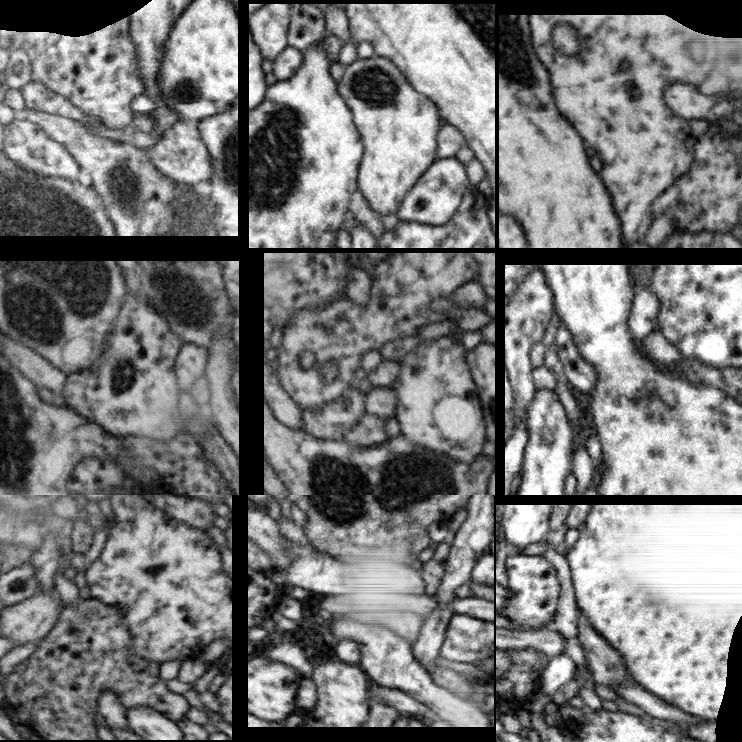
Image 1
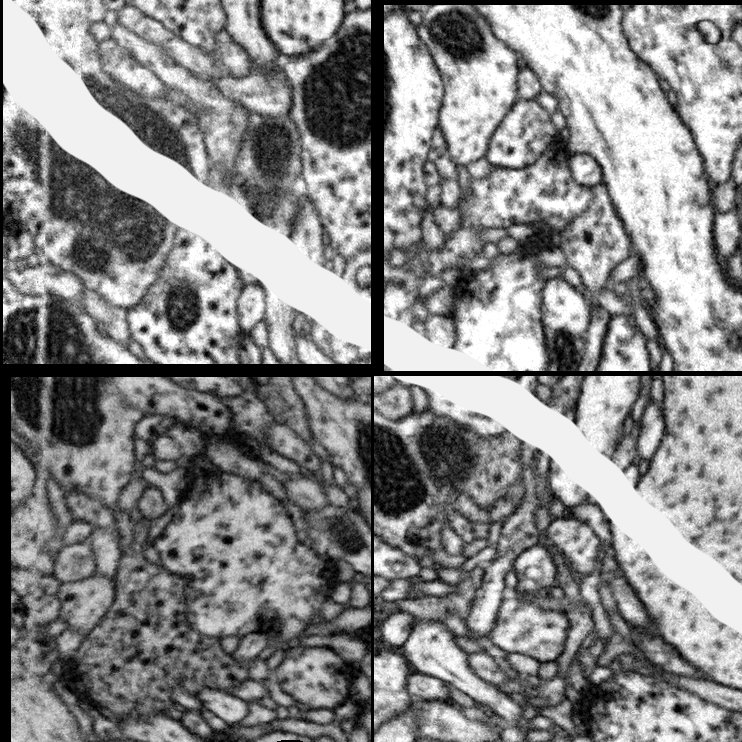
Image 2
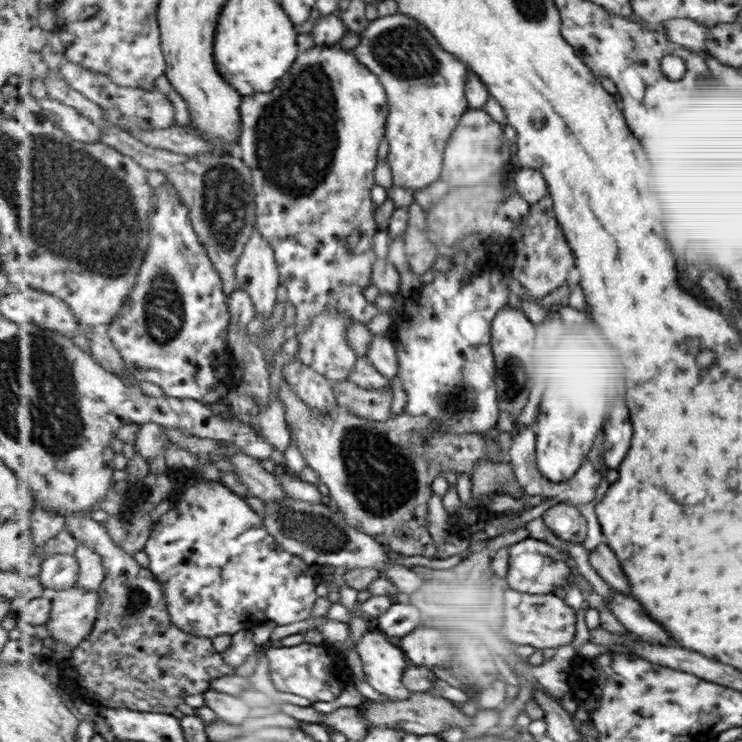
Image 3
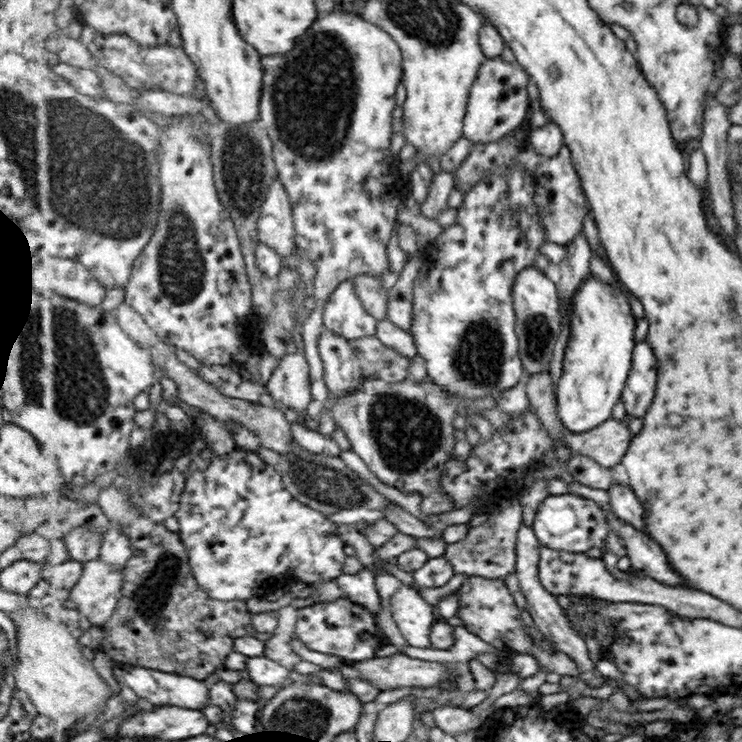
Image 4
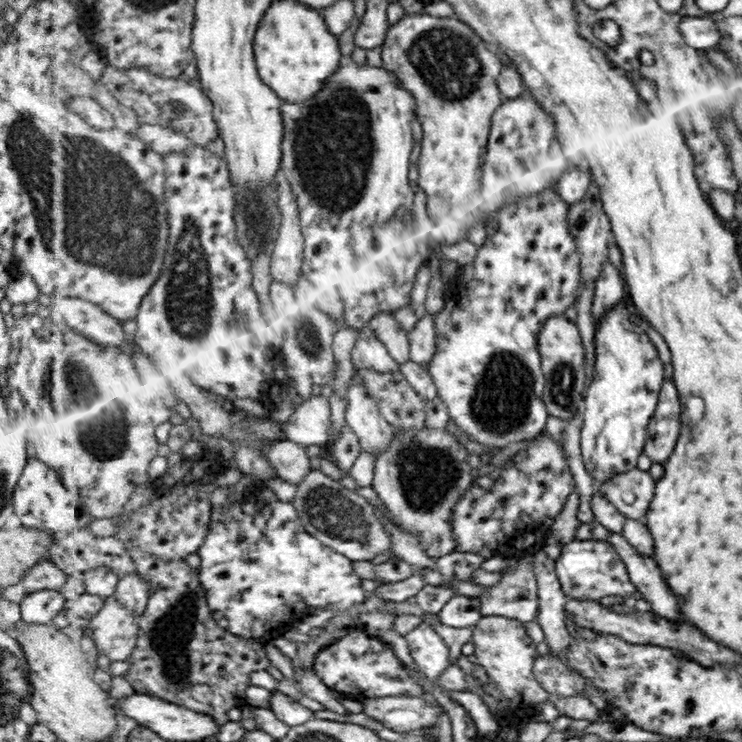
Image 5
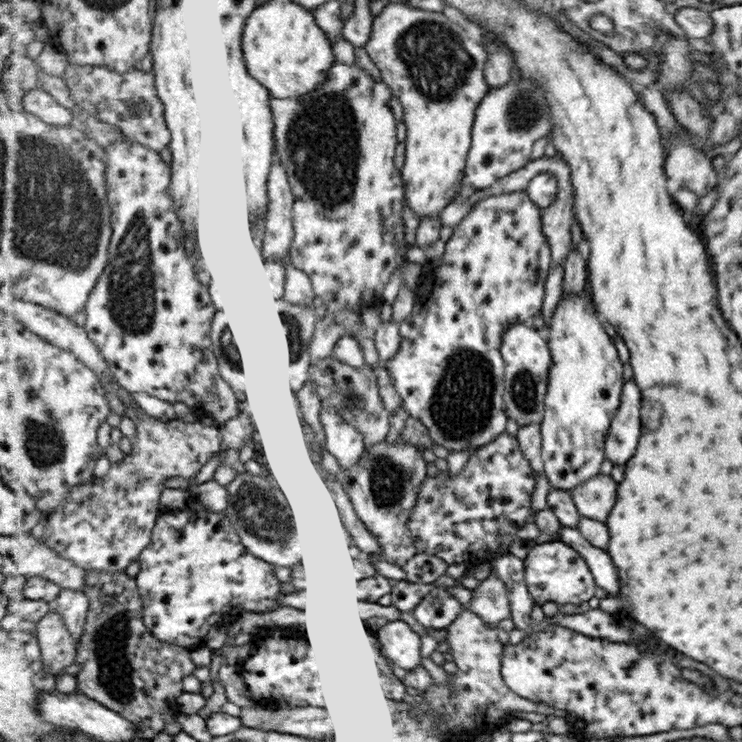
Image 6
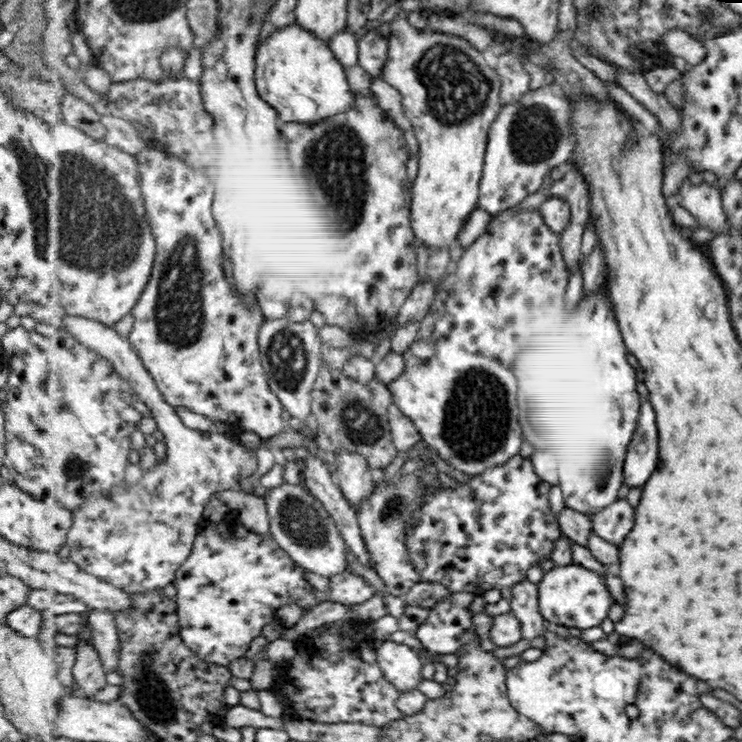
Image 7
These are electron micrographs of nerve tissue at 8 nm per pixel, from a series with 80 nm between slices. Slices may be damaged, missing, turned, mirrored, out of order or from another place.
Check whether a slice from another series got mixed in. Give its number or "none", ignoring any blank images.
none

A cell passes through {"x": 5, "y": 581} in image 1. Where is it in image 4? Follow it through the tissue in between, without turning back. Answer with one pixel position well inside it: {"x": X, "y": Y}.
{"x": 85, "y": 544}

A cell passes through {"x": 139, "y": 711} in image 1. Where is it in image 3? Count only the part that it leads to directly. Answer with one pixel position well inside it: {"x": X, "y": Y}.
{"x": 231, "y": 709}

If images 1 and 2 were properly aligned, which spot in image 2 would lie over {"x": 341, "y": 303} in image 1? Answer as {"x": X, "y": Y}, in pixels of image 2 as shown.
{"x": 410, "y": 234}

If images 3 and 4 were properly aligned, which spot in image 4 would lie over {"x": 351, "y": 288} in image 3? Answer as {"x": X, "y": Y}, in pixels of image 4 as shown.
{"x": 372, "y": 246}

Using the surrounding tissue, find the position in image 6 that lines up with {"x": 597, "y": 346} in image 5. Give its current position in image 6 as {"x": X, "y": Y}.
{"x": 558, "y": 348}

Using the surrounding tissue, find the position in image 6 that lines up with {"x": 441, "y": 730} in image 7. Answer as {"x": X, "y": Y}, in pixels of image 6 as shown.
{"x": 441, "y": 706}

